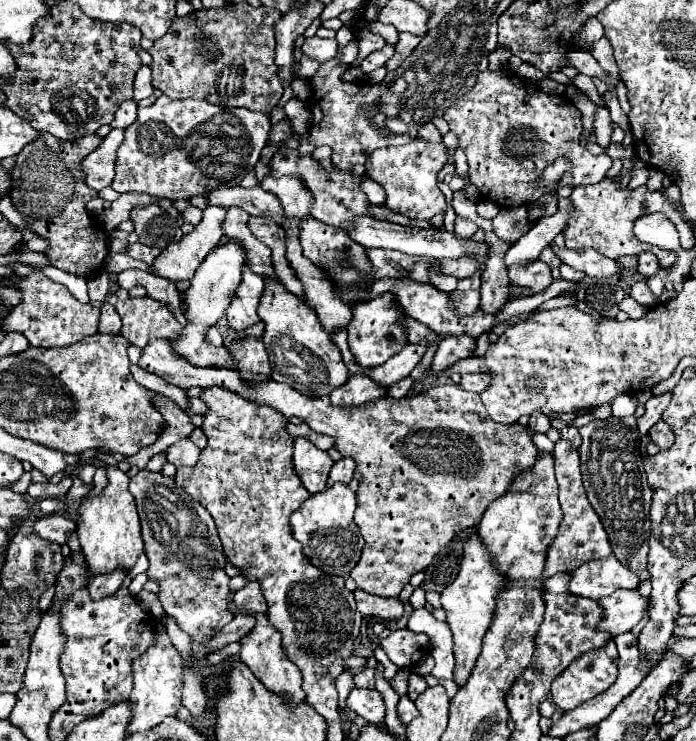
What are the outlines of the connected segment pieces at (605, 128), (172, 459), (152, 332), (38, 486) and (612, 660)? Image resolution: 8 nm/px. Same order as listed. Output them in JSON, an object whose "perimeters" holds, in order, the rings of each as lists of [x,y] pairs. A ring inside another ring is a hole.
{"perimeters":[[[[599,107],[595,111],[595,137],[597,137],[597,143],[603,145],[603,135],[609,139],[613,127],[611,127],[611,119],[609,119],[609,109],[605,107]]],[[[181,439],[167,447],[165,459],[167,463],[173,463],[175,467],[195,467],[195,463],[199,461],[199,453],[201,451],[193,441]]],[[[151,297],[117,301],[115,311],[123,319],[121,335],[137,347],[145,347],[151,339],[171,341],[181,329],[171,311]]],[[[67,469],[65,471],[65,477],[53,485],[53,483],[31,483],[29,489],[27,489],[27,495],[31,495],[33,499],[47,499],[47,497],[63,497],[69,487],[73,485],[73,473]]],[[[613,639],[607,641],[599,649],[587,651],[585,655],[575,659],[575,663],[571,663],[571,667],[567,667],[567,671],[563,671],[563,675],[559,675],[559,679],[555,679],[551,683],[551,701],[561,711],[571,711],[571,709],[579,707],[581,703],[597,697],[599,693],[607,691],[611,687],[611,683],[615,683],[615,679],[617,679],[617,663],[619,663],[619,655],[617,655]]]]}

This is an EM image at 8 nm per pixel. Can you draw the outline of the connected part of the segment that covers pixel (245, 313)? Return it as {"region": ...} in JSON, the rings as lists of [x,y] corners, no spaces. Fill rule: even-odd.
{"region":[[[243,265],[243,279],[235,291],[235,297],[229,303],[227,309],[227,321],[229,327],[235,333],[243,333],[245,327],[259,323],[259,315],[257,315],[257,307],[259,307],[259,299],[263,295],[263,287],[265,281],[261,275],[253,273],[247,265]]]}

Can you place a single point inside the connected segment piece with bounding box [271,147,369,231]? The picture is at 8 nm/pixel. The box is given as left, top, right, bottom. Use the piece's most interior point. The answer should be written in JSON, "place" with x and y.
{"place":[337,197]}

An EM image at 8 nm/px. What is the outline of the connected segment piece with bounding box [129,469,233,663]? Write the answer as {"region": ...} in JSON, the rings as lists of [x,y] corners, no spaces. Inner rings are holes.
{"region":[[[141,469],[131,477],[129,491],[137,501],[141,537],[151,561],[147,575],[159,581],[159,601],[163,603],[165,613],[193,639],[195,663],[203,663],[207,657],[203,643],[233,619],[227,611],[229,577],[223,571],[223,563],[227,559],[217,537],[215,521],[207,515],[203,505],[195,503],[195,499],[185,495],[183,489],[175,487],[173,479],[163,477],[161,473]],[[197,631],[209,631],[209,635],[201,635]]]}

